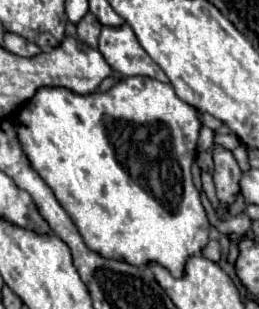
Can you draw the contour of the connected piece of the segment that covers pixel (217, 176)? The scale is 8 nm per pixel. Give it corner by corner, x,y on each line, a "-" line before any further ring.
214,143
212,147
214,157
214,183
216,183
216,195
222,205
234,203
238,195
238,181
240,181
240,167
232,155
232,151
224,149
222,145

